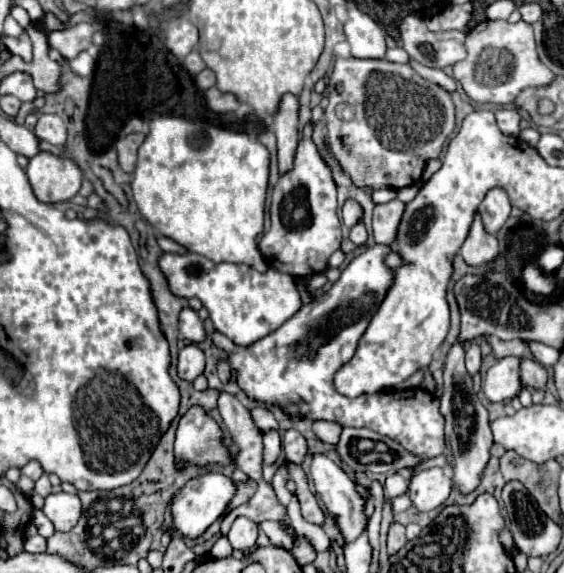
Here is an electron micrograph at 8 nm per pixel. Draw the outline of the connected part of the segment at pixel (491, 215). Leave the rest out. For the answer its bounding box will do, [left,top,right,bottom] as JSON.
[478,187,512,235]

